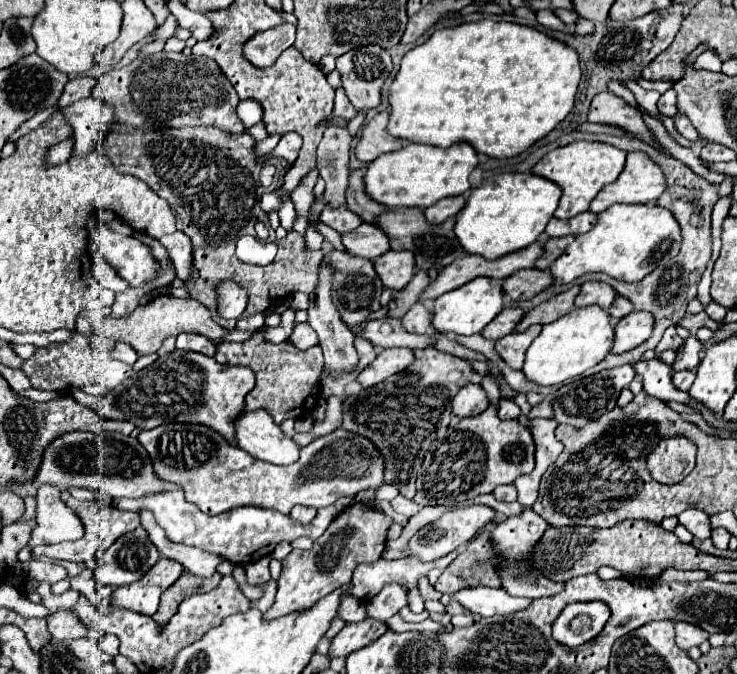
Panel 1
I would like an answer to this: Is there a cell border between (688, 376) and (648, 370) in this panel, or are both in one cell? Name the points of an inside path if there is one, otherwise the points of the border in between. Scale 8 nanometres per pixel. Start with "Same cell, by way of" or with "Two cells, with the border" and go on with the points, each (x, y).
Two cells, with the border (673, 372), (672, 383), (675, 385), (675, 388), (688, 392)

